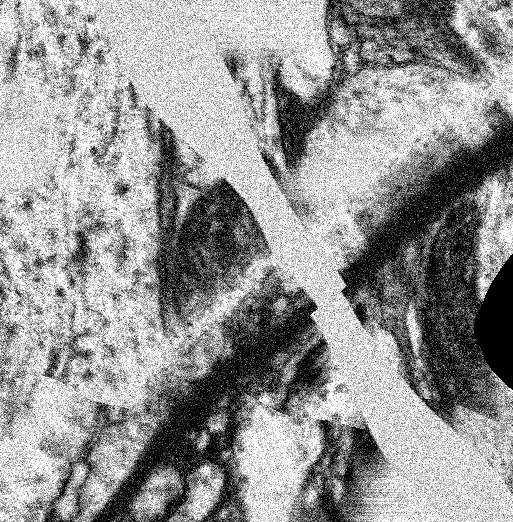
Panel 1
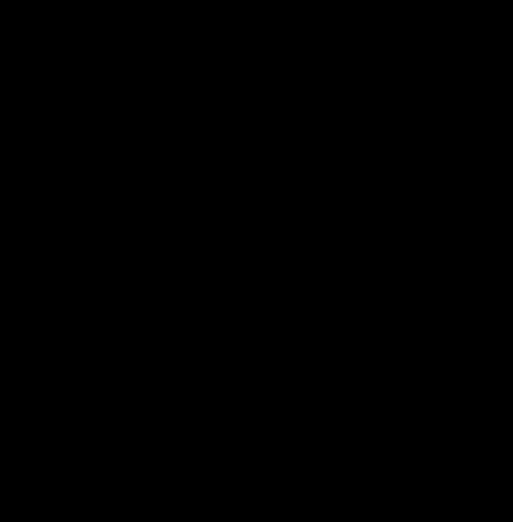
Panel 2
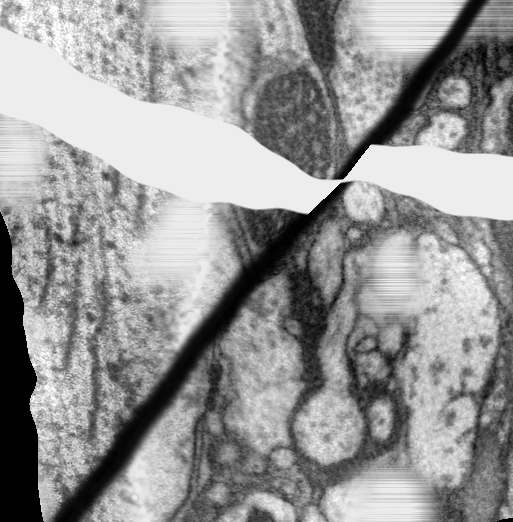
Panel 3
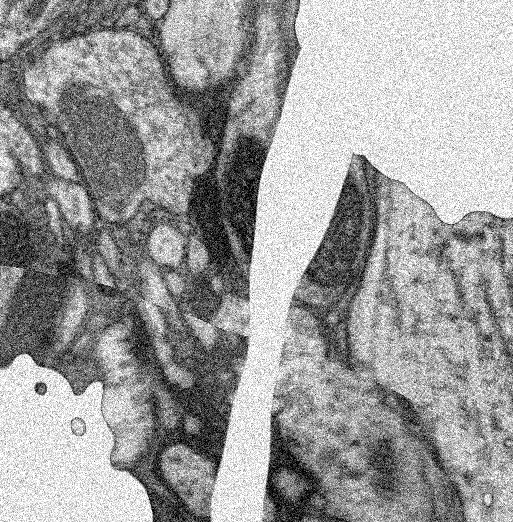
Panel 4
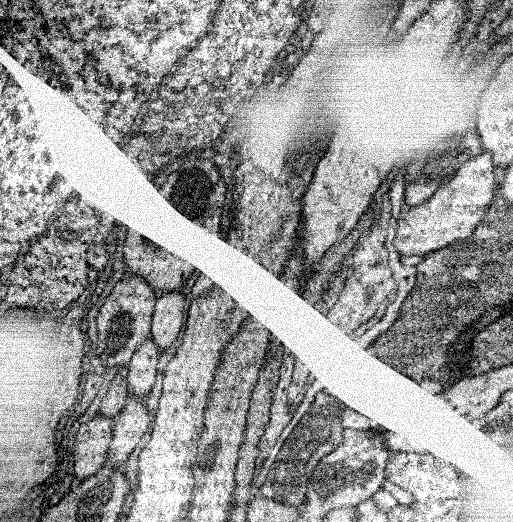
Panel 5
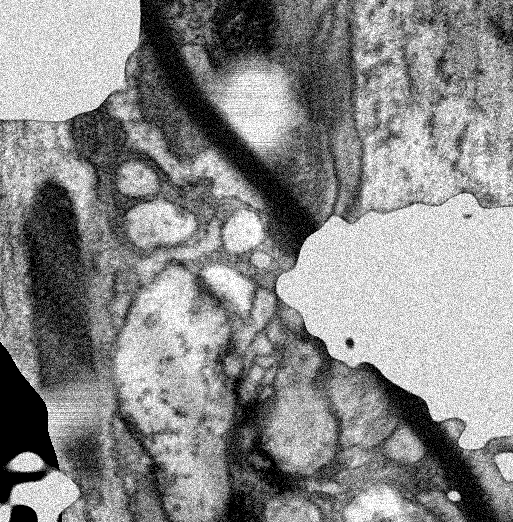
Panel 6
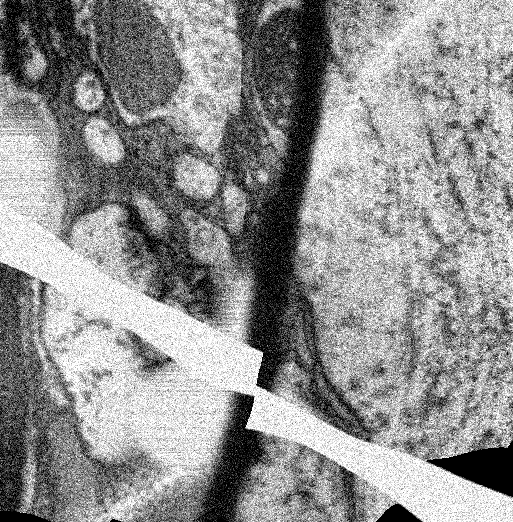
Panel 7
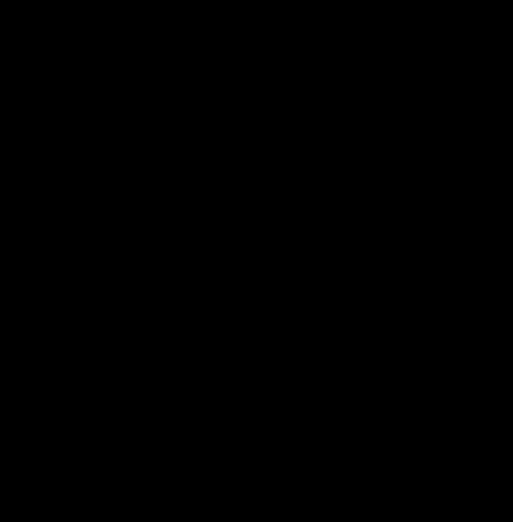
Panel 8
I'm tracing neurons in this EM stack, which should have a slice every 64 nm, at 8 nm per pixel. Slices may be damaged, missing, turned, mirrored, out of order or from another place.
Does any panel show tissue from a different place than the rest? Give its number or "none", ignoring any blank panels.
5

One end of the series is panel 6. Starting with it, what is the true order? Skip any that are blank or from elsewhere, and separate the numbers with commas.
6, 3, 7, 1, 4

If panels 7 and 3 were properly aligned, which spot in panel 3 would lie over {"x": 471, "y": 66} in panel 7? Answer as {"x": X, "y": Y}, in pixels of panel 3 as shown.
{"x": 54, "y": 184}

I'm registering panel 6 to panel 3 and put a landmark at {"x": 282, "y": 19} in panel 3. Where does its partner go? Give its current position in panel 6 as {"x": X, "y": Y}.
{"x": 286, "y": 68}

